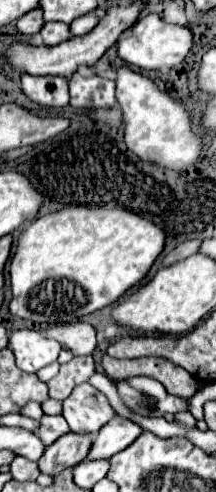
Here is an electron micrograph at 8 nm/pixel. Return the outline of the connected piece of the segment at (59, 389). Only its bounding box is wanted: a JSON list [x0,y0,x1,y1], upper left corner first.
[47,357,75,401]

